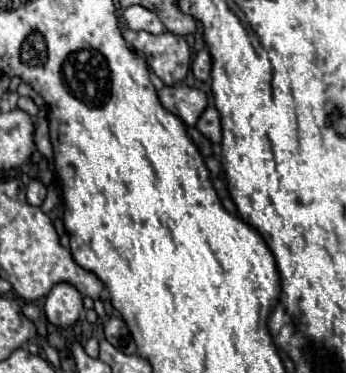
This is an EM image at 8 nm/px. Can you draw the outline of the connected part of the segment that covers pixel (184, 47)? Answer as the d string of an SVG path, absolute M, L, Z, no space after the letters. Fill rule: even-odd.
M139 31L131 47L143 53L149 63L149 69L165 85L173 87L185 81L191 67L191 51L185 37L175 35L171 31L163 31L161 35Z

